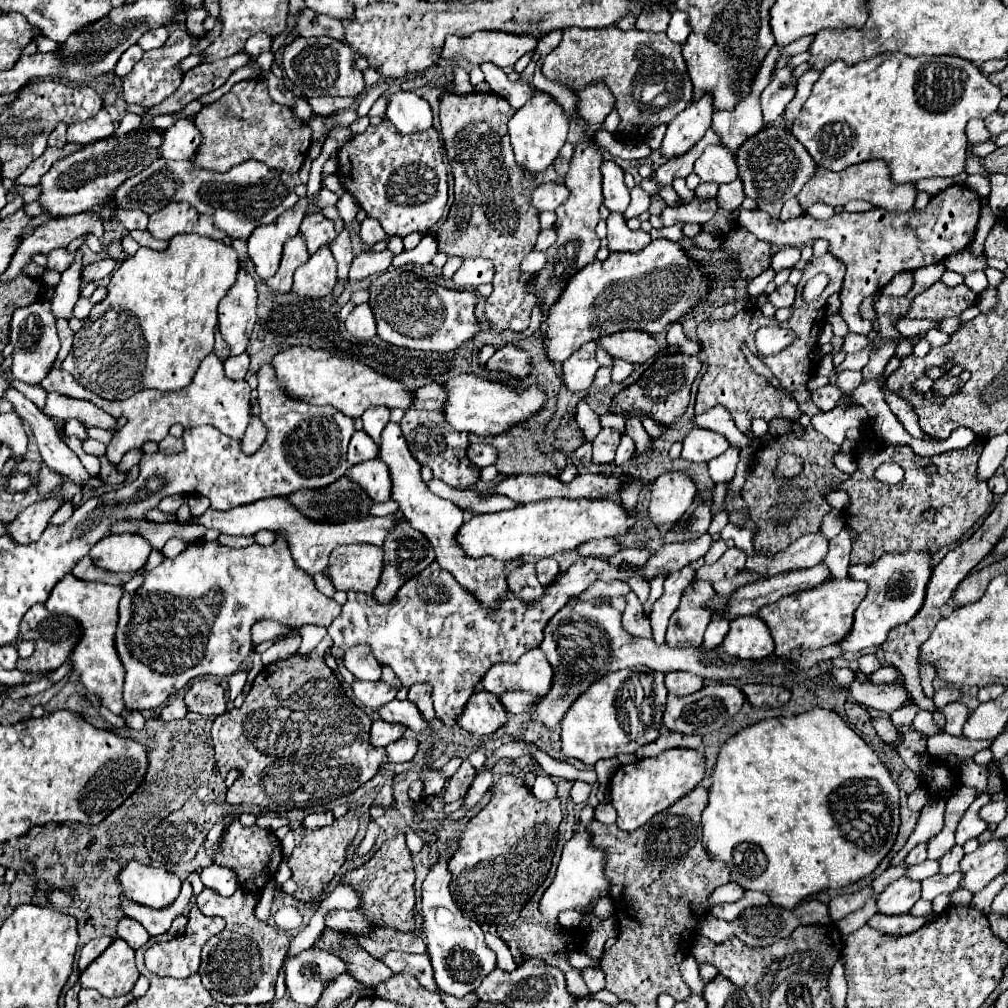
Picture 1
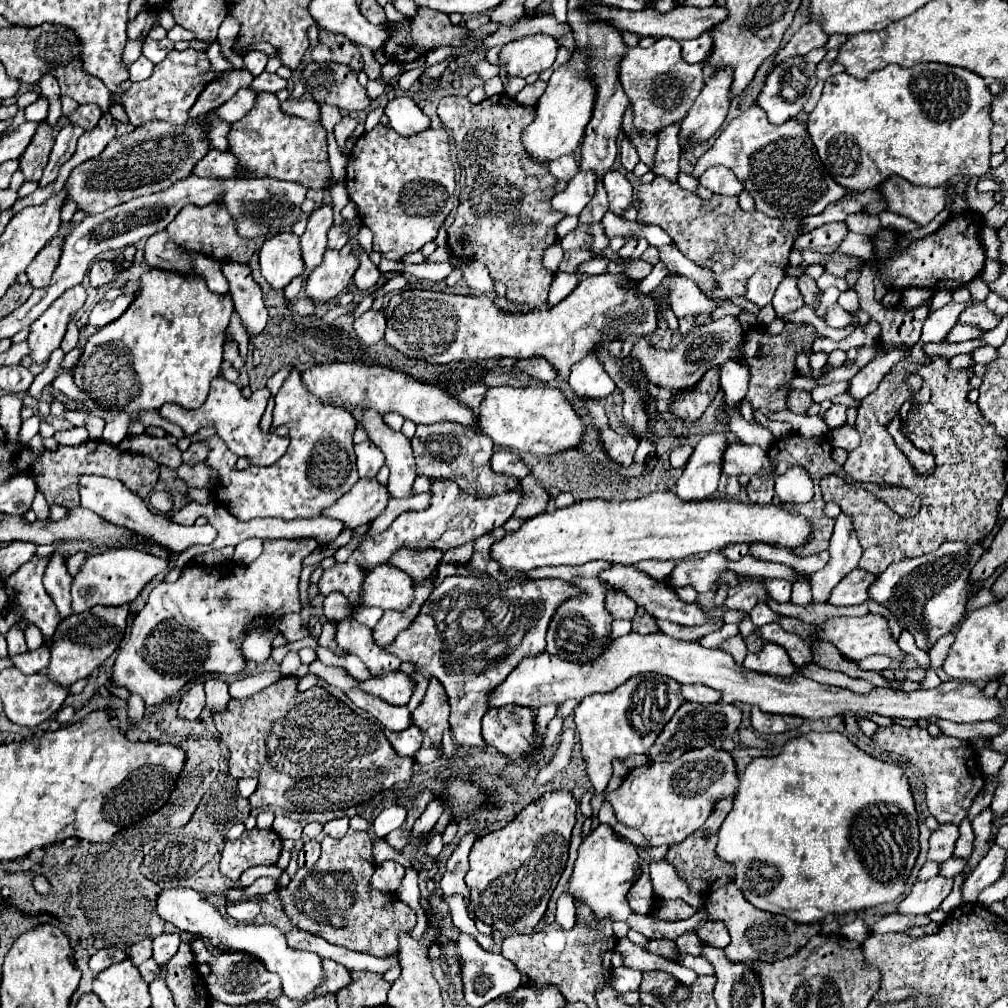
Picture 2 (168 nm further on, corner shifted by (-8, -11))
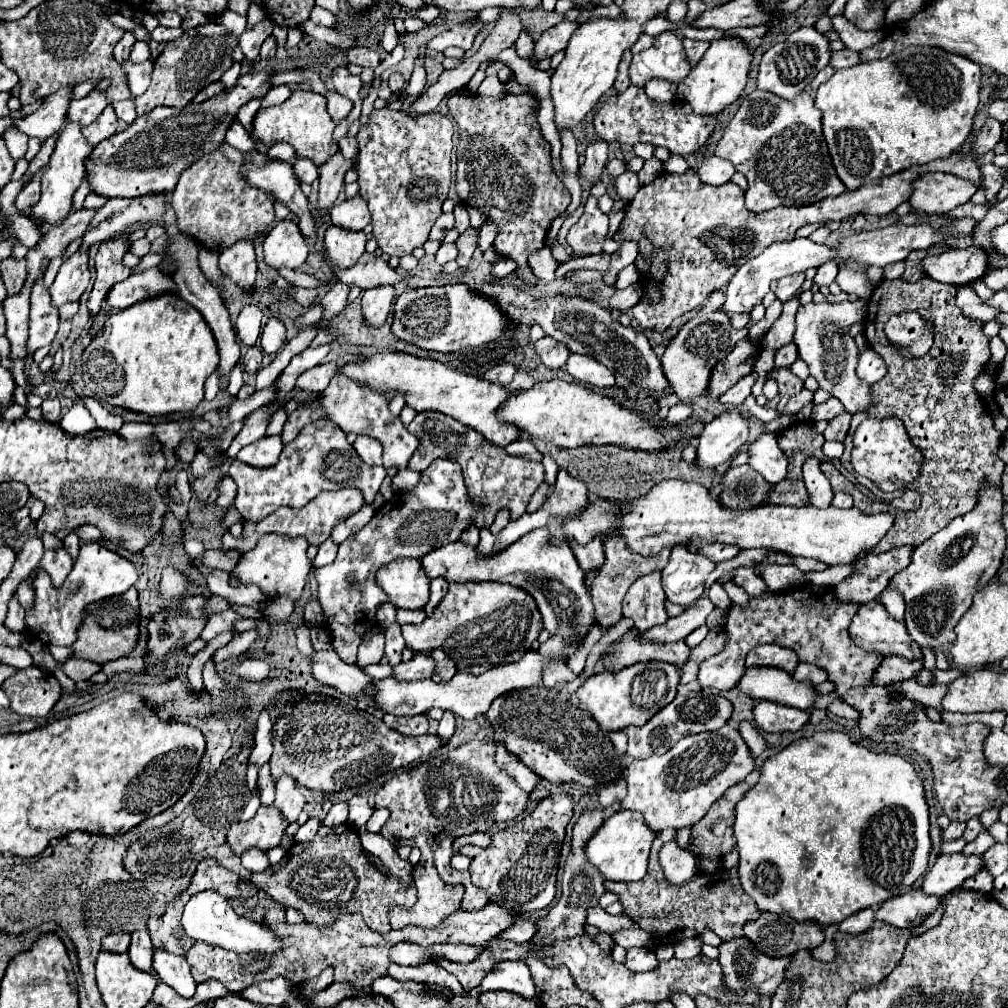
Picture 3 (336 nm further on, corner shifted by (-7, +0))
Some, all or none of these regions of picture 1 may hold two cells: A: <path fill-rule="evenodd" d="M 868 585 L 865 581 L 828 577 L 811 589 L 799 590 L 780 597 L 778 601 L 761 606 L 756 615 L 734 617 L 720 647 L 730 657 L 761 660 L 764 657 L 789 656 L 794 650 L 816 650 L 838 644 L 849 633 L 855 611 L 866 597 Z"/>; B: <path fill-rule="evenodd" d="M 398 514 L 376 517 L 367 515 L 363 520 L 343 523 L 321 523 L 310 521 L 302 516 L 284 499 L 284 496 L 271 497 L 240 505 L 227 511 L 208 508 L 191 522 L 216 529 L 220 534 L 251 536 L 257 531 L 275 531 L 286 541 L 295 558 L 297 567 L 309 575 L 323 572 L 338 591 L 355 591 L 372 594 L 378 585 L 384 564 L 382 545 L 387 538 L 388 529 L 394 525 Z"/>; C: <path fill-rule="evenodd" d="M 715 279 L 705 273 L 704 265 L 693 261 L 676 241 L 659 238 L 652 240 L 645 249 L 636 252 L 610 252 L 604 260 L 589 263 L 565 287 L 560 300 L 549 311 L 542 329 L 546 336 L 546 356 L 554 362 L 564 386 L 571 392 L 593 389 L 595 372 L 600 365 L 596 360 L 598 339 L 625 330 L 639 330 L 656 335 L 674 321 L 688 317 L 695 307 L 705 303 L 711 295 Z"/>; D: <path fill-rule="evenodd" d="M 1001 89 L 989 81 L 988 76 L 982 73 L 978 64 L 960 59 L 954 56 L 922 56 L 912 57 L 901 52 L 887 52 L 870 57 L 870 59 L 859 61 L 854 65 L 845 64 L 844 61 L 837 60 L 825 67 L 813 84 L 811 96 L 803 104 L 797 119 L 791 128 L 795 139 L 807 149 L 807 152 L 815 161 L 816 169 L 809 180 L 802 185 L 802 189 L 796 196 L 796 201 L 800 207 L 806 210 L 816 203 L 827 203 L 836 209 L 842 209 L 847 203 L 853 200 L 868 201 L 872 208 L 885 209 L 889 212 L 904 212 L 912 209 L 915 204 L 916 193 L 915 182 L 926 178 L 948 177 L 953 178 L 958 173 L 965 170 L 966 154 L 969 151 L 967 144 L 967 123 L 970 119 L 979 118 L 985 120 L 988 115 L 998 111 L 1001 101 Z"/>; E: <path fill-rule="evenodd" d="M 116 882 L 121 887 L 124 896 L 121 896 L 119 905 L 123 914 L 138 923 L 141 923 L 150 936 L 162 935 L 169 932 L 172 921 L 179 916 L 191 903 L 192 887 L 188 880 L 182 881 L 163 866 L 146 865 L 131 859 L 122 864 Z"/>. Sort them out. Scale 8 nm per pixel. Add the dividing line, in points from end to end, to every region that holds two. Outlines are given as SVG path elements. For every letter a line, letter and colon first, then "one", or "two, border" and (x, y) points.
A: two, border (755, 616), (764, 623), (770, 632), (774, 654)
B: two, border (381, 547), (377, 544), (366, 542), (339, 544), (328, 555), (325, 572)
C: two, border (596, 341), (589, 340), (576, 348), (561, 363), (561, 374)
D: two, border (816, 166), (840, 170), (850, 164), (876, 158), (888, 166), (893, 181), (913, 183)
E: two, border (182, 882), (173, 900), (159, 908), (147, 906), (124, 896)

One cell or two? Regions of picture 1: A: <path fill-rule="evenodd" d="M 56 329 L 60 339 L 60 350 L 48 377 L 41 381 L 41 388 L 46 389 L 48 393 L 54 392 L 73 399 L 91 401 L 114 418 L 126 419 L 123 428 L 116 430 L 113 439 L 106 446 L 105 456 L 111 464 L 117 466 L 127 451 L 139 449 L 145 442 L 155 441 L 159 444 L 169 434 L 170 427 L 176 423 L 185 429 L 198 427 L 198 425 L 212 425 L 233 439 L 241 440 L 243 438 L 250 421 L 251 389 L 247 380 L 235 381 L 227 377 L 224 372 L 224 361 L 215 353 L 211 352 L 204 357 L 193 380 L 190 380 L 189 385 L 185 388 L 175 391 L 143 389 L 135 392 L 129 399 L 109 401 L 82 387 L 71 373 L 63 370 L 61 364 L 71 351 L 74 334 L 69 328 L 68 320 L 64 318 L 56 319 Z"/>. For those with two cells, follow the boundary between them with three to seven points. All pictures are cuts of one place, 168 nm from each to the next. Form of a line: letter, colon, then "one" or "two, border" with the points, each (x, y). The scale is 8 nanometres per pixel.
A: one

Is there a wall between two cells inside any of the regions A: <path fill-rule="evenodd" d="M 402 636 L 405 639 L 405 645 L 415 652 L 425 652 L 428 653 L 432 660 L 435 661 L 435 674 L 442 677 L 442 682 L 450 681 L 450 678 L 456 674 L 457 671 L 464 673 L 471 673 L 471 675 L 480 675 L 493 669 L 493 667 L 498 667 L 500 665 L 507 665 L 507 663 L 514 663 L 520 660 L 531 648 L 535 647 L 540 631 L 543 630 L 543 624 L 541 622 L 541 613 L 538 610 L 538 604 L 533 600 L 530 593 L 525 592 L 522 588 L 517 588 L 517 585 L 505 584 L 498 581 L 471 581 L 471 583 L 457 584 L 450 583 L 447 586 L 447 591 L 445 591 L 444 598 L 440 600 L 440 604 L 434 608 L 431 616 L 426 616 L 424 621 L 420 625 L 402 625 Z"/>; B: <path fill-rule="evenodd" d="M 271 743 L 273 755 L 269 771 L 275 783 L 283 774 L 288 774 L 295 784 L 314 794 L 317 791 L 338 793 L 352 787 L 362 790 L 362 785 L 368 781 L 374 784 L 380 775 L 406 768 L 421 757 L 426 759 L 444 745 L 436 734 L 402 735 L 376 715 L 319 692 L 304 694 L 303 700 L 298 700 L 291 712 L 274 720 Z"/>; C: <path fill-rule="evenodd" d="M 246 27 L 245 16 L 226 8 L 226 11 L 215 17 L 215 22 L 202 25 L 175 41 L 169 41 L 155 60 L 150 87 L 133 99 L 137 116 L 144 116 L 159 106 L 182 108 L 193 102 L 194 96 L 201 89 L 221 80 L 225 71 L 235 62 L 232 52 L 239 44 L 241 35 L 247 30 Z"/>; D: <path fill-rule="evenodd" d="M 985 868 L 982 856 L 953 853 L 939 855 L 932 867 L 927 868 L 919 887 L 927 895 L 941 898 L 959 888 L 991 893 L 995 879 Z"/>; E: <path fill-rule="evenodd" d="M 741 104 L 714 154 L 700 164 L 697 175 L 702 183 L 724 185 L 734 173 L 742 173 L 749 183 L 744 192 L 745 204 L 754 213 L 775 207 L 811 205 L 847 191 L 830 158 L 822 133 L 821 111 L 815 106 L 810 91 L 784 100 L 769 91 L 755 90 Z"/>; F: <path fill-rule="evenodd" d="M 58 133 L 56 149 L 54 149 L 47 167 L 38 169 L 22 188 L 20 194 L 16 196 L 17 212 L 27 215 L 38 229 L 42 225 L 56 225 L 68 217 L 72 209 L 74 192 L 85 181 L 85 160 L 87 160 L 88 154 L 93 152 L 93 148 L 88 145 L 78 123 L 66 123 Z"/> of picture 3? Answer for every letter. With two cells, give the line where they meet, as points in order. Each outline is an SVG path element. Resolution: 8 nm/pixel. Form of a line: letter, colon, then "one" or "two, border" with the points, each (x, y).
A: two, border (428, 653), (433, 649), (439, 648), (452, 661), (457, 670)
B: one
C: two, border (215, 22), (221, 24), (238, 40)
D: two, border (984, 866), (974, 875), (969, 876), (960, 887)
E: two, border (713, 155), (715, 154), (729, 160), (736, 171)
F: two, border (47, 165), (47, 168), (40, 177), (39, 198), (29, 208), (27, 214)

